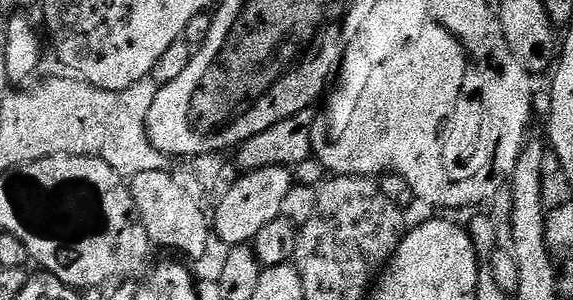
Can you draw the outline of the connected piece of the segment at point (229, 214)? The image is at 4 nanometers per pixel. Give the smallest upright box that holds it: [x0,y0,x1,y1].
[211,168,294,246]

